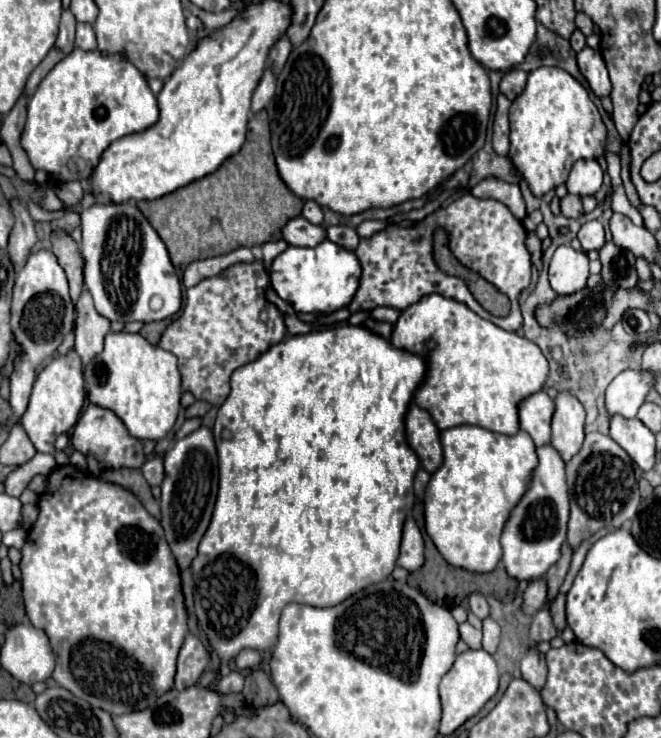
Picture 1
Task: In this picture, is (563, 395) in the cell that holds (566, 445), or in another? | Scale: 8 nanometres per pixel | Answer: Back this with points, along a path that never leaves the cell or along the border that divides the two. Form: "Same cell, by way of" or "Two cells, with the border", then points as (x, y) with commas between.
Same cell, by way of (571, 420)

